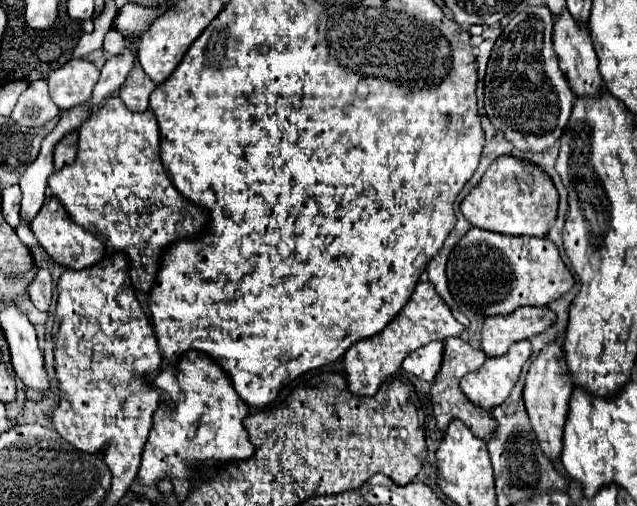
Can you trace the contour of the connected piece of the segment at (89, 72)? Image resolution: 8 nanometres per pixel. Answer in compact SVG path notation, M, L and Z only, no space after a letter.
M71 59L47 77L49 95L59 109L71 109L85 103L99 79L99 69L85 59Z

